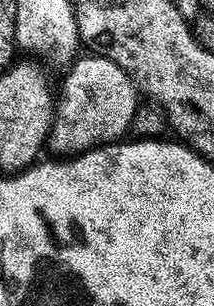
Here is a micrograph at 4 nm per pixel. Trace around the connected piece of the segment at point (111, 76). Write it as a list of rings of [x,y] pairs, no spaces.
[[[78,57],[64,71],[61,91],[55,94],[53,123],[47,139],[48,153],[53,156],[76,156],[95,150],[102,144],[113,144],[129,134],[129,125],[139,105],[139,91],[127,71],[109,58]]]

